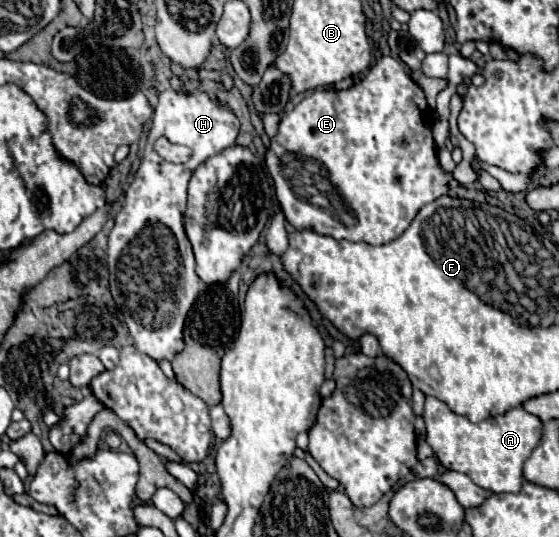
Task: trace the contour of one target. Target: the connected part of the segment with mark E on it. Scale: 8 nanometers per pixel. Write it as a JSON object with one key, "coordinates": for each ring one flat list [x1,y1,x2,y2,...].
{"coordinates":[[392,56,380,58,368,74,346,90,316,88,290,112,284,112,278,132,270,138,266,166,286,220,296,228,314,228,336,240,386,244,398,238,416,212,446,194,452,172,444,172,432,138,432,116,420,86]]}

